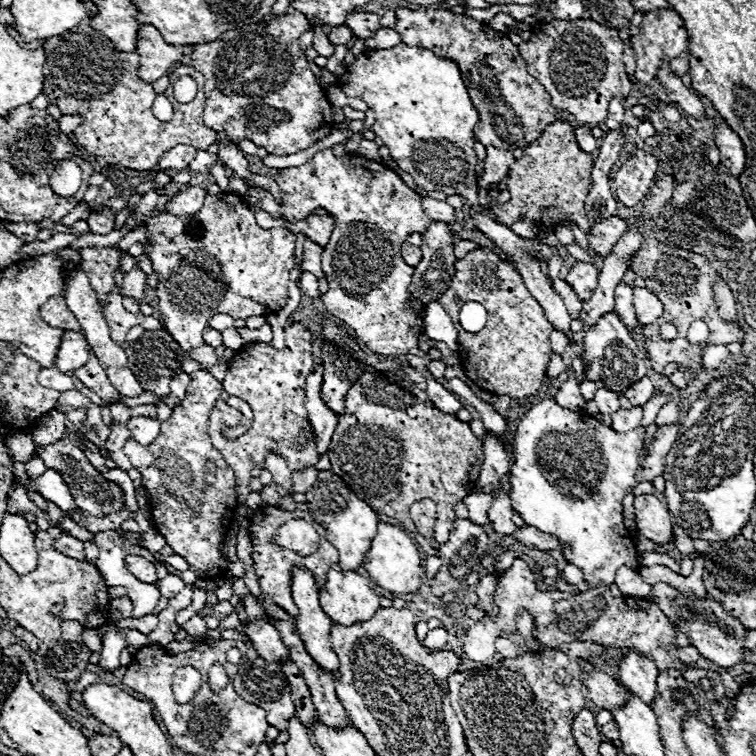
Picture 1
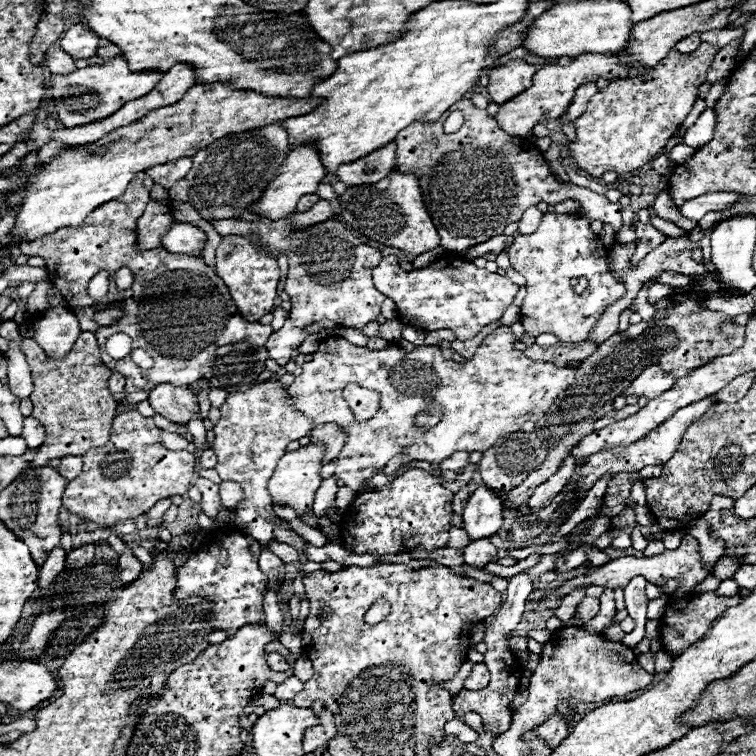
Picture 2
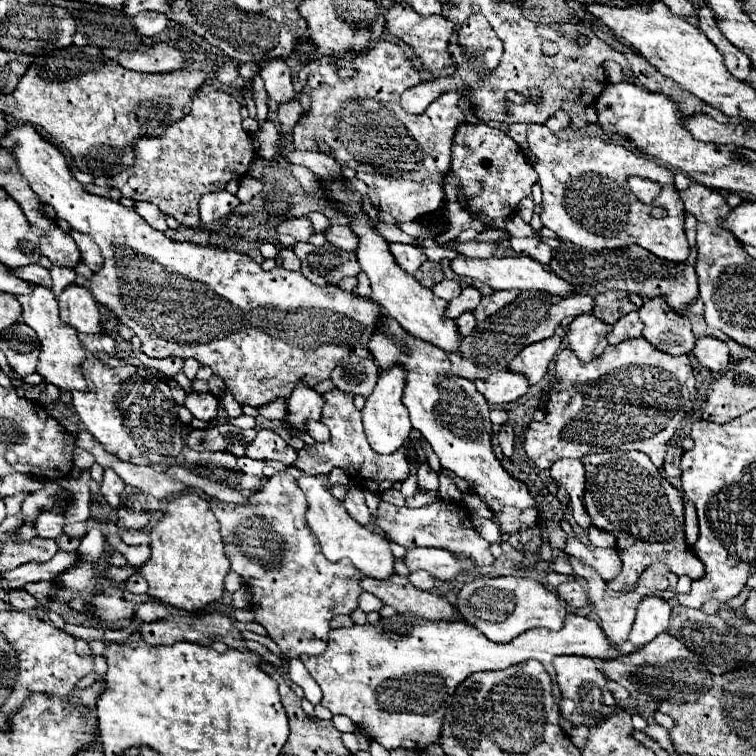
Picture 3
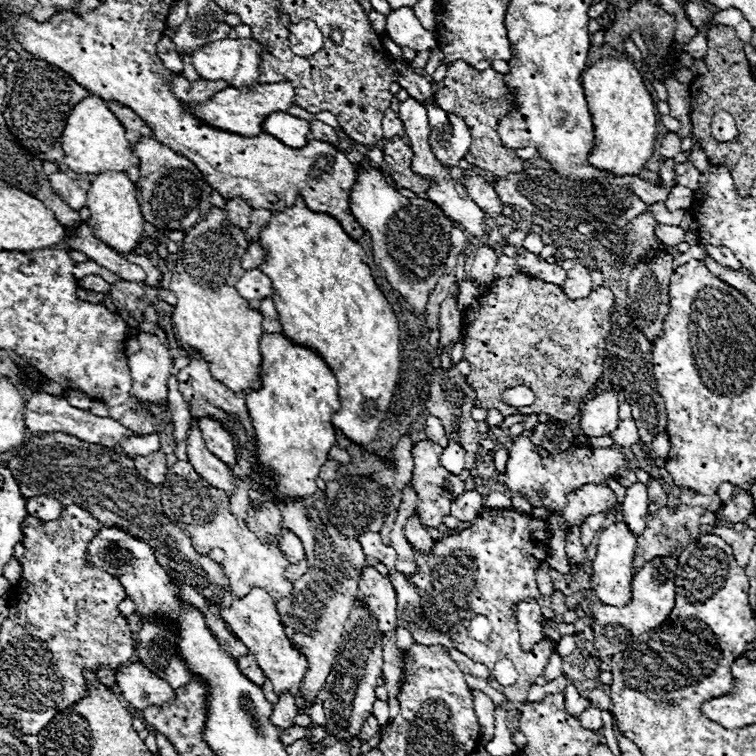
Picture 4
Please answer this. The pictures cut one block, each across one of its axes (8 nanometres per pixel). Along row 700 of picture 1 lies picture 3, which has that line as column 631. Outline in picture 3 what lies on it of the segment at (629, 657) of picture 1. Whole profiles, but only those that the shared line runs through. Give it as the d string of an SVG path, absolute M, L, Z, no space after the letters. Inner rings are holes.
M396 614L392 618L380 618L376 624L366 622L362 626L330 630L326 652L320 656L302 654L300 660L304 662L310 676L322 688L322 706L326 706L332 714L342 714L342 716L352 718L352 722L360 730L364 730L372 740L380 742L386 750L394 750L394 748L426 750L430 744L438 742L440 738L442 720L452 700L452 694L468 676L476 672L504 670L512 664L534 658L544 664L544 668L548 670L552 678L552 684L556 686L556 676L554 676L554 666L552 666L554 656L578 654L578 656L590 656L590 658L604 658L604 656L618 658L622 654L632 654L634 650L636 646L632 646L630 642L626 642L620 648L608 646L608 640L604 638L604 632L600 630L600 626L594 620L588 620L576 614L568 614L562 630L558 632L532 628L506 644L488 642L484 634L480 634L474 626L462 620L432 622L432 620L416 618L414 614Z

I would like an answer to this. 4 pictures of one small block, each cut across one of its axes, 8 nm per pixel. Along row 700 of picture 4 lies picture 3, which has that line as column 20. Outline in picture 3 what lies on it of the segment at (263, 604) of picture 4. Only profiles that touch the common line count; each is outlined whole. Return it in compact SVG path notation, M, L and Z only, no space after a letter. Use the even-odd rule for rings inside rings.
M34 286L32 296L30 298L18 298L18 302L22 304L22 320L30 328L36 330L40 344L42 344L40 362L38 362L38 370L36 370L42 376L42 380L46 384L54 384L62 392L72 392L72 390L88 392L86 380L84 380L82 370L80 370L80 364L84 362L86 352L78 340L78 332L60 320L58 302L56 302L52 290L44 288L44 286Z

